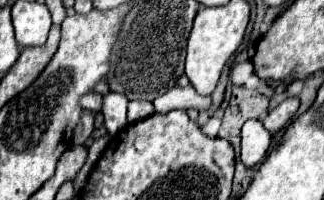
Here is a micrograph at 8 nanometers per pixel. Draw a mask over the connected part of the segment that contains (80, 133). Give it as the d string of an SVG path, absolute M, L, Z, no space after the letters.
M84 110L73 134L73 144L83 145L94 130L95 113Z

